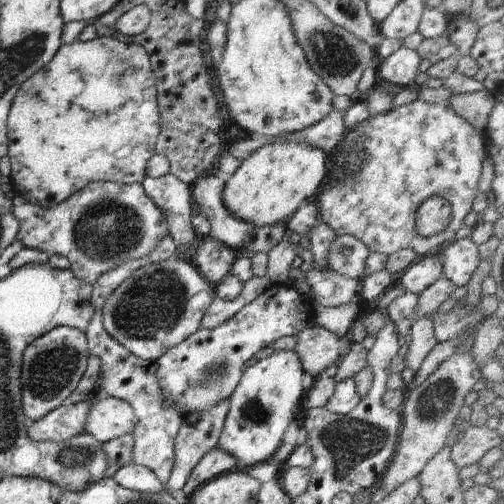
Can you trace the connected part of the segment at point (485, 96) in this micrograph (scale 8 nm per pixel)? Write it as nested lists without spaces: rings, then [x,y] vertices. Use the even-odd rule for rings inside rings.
[[[485,88],[471,93],[462,92],[459,95],[452,95],[448,103],[460,118],[469,122],[478,132],[483,134],[494,108],[492,90]]]

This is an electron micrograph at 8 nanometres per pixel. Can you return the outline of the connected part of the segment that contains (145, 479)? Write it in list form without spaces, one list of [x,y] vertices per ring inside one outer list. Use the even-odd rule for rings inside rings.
[[[134,462],[120,467],[115,472],[113,479],[120,486],[131,491],[158,493],[166,490],[165,483],[161,483],[150,469]]]

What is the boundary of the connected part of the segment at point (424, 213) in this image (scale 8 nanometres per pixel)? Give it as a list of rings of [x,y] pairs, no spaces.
[[[435,196],[427,198],[418,207],[415,227],[420,236],[431,237],[446,230],[451,221],[450,202],[444,197]]]

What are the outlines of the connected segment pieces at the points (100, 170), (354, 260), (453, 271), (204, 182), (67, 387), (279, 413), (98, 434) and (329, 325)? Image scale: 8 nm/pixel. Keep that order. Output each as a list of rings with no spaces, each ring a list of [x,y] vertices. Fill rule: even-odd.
[[[96,37],[62,45],[54,58],[21,84],[7,116],[11,182],[16,194],[42,208],[52,208],[93,182],[131,185],[147,177],[147,162],[156,154],[161,112],[151,62],[142,46]],[[80,102],[92,102],[92,112]]]
[[[340,235],[329,246],[328,266],[338,274],[363,280],[369,254],[368,247],[361,240],[352,235]]]
[[[468,236],[465,239],[455,239],[439,251],[442,256],[444,278],[451,280],[457,287],[468,284],[472,272],[480,264],[478,245]]]
[[[212,172],[196,180],[191,186],[192,198],[198,204],[201,213],[210,223],[210,236],[230,247],[234,252],[242,254],[246,236],[254,232],[252,223],[236,219],[222,204],[222,191],[225,183]]]
[[[57,326],[39,336],[23,352],[21,366],[21,403],[24,414],[31,420],[40,420],[55,408],[65,404],[76,385],[82,380],[89,359],[87,336],[72,327]]]
[[[279,351],[246,368],[242,380],[230,395],[229,411],[217,444],[219,449],[236,459],[237,469],[260,465],[278,450],[285,438],[290,438],[287,428],[304,398],[302,363],[293,351]]]
[[[104,396],[93,402],[85,422],[85,432],[103,444],[132,434],[136,423],[137,416],[128,402]]]
[[[351,302],[335,308],[320,308],[318,312],[314,312],[314,323],[342,338],[349,335],[352,321],[357,314],[358,305]]]

